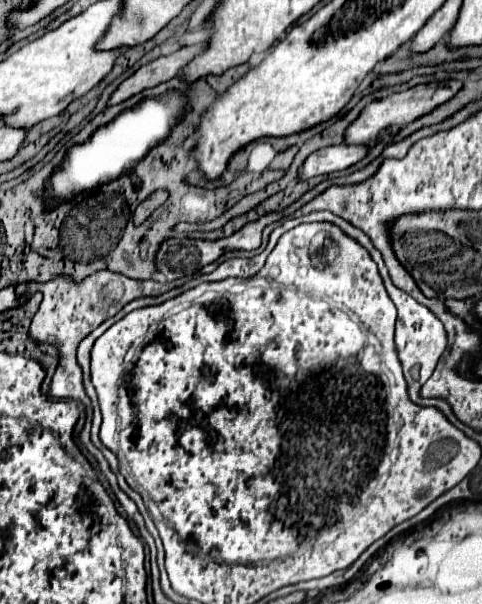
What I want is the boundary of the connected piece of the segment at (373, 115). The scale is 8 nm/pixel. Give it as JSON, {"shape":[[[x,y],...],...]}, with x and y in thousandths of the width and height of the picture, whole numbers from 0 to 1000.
{"shape":[[[927,134],[927,137],[919,137],[919,141],[865,141],[865,144],[844,147],[844,151],[836,151],[836,154],[811,157],[811,161],[803,161],[803,164],[774,167],[774,171],[766,171],[766,174],[753,180],[753,187],[724,207],[724,214],[720,214],[720,220],[716,220],[716,237],[728,237],[728,240],[737,240],[737,237],[761,237],[761,230],[774,230],[778,224],[786,224],[786,220],[790,220],[799,210],[807,210],[807,207],[828,207],[828,210],[836,210],[836,207],[844,207],[844,204],[853,204],[853,200],[865,200],[869,194],[894,187],[902,177],[911,177],[911,174],[936,167],[936,164],[948,157],[948,151],[952,151],[956,144],[961,144],[956,134]]]}

